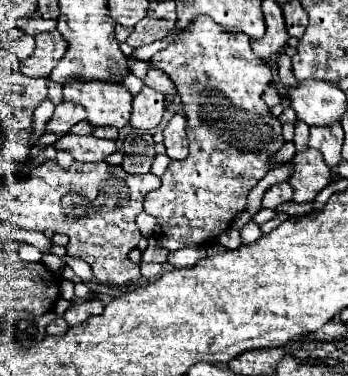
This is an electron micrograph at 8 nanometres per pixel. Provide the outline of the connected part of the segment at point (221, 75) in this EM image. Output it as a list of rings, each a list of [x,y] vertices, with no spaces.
[[[197,16],[177,40],[151,58],[151,64],[167,72],[177,82],[177,90],[181,90],[191,150],[185,160],[171,162],[161,176],[161,186],[145,196],[145,212],[157,220],[153,236],[167,250],[211,244],[245,210],[249,190],[267,174],[269,158],[283,146],[281,122],[271,116],[261,98],[271,82],[271,68],[253,54],[247,34],[223,30],[205,16]]]

